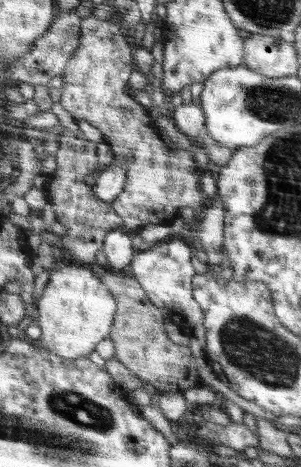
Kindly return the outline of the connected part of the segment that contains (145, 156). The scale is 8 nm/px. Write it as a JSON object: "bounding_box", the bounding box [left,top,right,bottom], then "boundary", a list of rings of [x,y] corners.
{"bounding_box":[60,16,204,236],"boundary":[[[94,16],[81,20],[81,34],[79,35],[80,48],[65,65],[63,73],[63,89],[60,95],[60,105],[72,115],[75,120],[83,119],[97,127],[104,136],[105,142],[112,147],[114,162],[120,162],[126,172],[123,192],[112,201],[116,213],[121,216],[123,226],[133,235],[137,236],[145,225],[169,225],[179,215],[183,207],[196,209],[204,203],[204,193],[200,189],[200,181],[196,175],[196,163],[188,150],[167,149],[165,142],[161,141],[156,122],[146,115],[140,103],[128,97],[126,85],[132,71],[132,47],[128,45],[126,37],[122,35],[120,27],[112,21],[98,20]]]}

